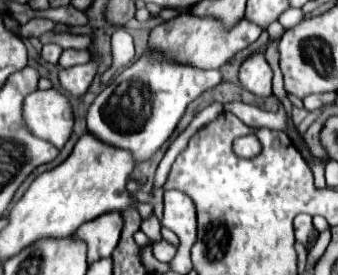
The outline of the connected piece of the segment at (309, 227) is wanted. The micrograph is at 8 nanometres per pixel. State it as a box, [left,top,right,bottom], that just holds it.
[294,215,314,243]

